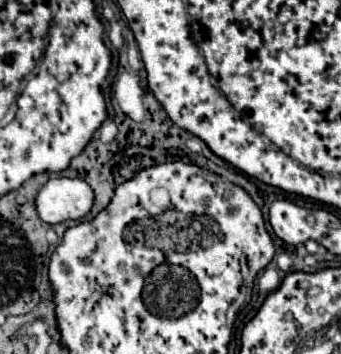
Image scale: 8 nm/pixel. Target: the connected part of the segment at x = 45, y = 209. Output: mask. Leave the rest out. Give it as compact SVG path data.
M59 177L51 179L37 193L37 213L49 225L77 221L91 211L93 201L93 189L83 179Z

